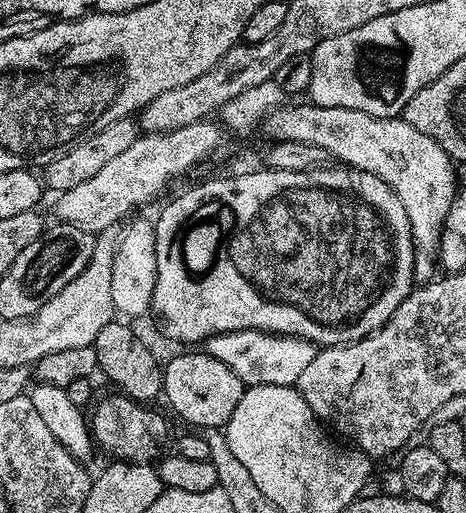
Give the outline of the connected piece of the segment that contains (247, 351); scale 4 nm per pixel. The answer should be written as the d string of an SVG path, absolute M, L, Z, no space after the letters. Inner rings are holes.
M244 329L220 333L204 342L204 352L211 354L219 363L227 363L235 375L239 375L241 384L251 385L284 385L296 386L299 375L315 359L319 352L318 346L312 341L305 341L302 337L288 337L282 333L264 333L258 329Z

